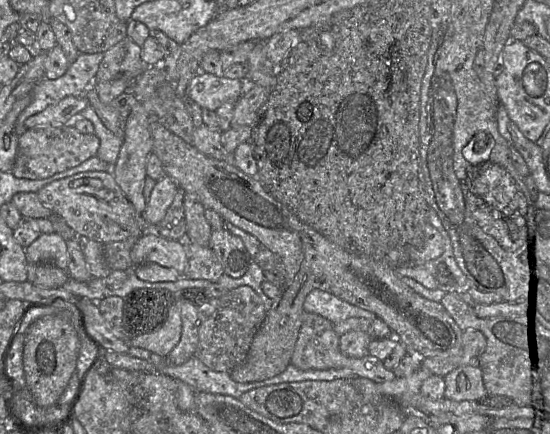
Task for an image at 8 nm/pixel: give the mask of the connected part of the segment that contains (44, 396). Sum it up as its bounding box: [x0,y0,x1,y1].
[22,315,80,407]

